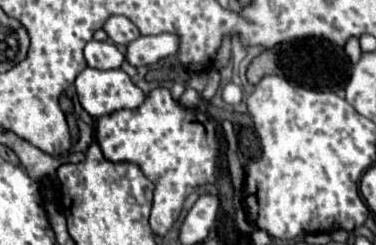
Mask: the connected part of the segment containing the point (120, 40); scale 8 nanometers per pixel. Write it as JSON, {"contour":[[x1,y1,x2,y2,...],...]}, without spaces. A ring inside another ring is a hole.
{"contour":[[111,16,105,22,103,30,107,32,109,40,113,40,115,44,127,44,127,42,131,42,131,40,135,40,139,36,137,26,125,16]]}

